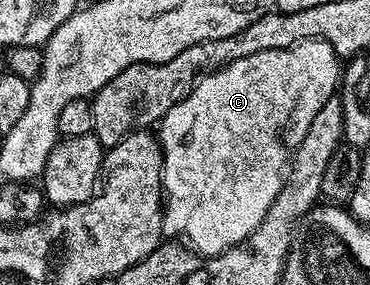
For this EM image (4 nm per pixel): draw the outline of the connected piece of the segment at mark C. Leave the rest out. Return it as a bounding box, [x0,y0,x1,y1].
[157,38,341,256]

